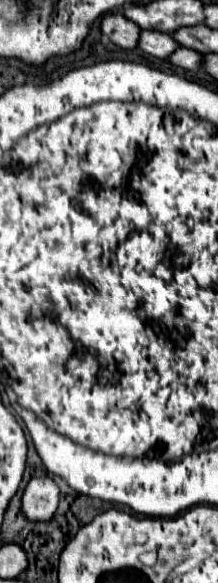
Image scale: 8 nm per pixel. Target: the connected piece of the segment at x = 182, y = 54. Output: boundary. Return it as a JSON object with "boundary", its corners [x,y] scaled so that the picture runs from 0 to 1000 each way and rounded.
{"boundary":[[[817,82],[798,86],[798,93],[771,99],[780,110],[826,113],[844,120],[908,120],[927,113],[927,93],[862,86],[862,82]]]}

